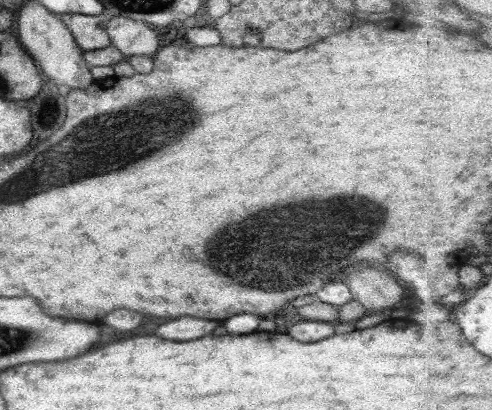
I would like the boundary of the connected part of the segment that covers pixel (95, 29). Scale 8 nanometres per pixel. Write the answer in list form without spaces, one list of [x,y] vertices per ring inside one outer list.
[[[63,14],[57,16],[67,27],[75,44],[82,50],[99,50],[110,45],[106,33],[106,21],[109,15],[85,16],[83,14]]]

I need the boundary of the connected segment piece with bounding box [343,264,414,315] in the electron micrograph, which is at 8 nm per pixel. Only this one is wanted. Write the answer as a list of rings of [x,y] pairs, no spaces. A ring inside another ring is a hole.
[[[359,264],[344,278],[353,301],[361,304],[364,315],[385,312],[414,300],[403,285],[388,272],[377,272],[377,266]]]

